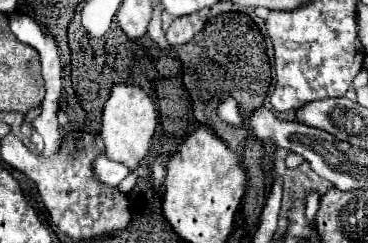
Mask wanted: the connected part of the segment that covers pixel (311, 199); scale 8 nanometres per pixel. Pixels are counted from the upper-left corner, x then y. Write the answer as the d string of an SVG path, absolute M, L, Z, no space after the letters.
M311 191L306 197L305 214L311 224L315 225L316 212L319 209L320 197L316 191Z

